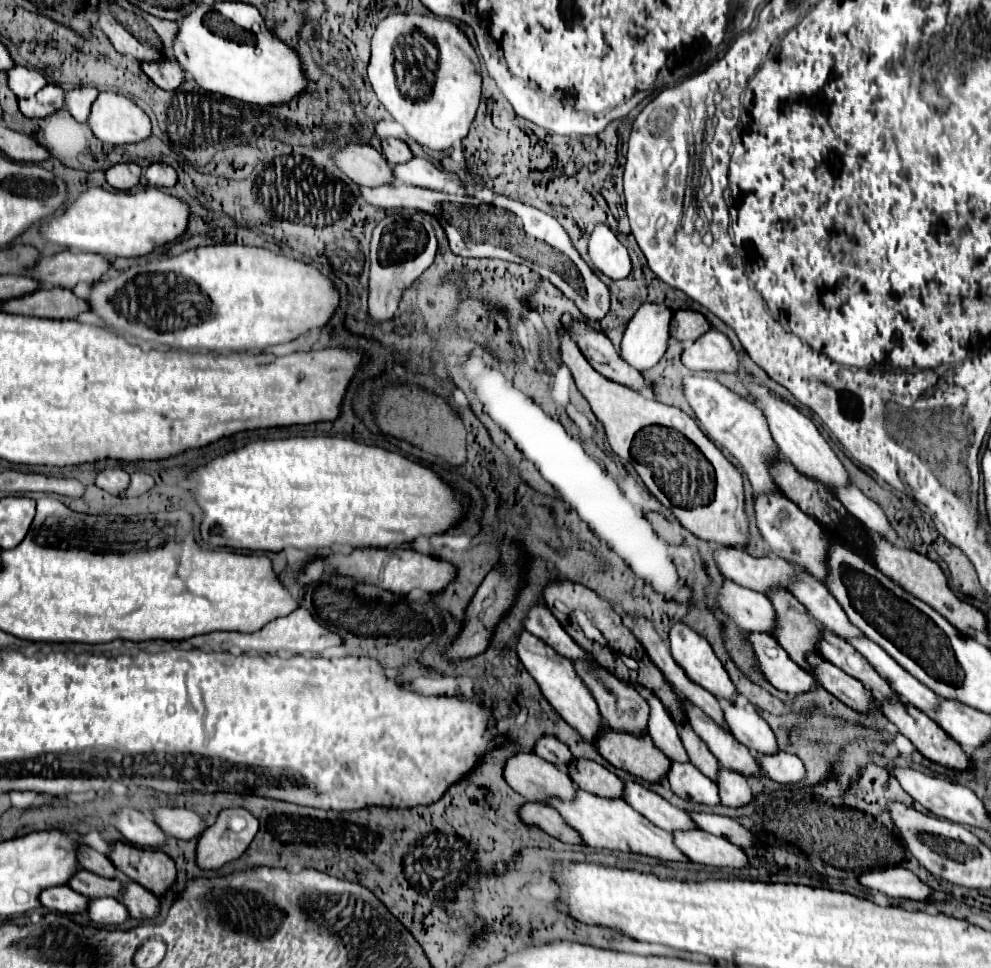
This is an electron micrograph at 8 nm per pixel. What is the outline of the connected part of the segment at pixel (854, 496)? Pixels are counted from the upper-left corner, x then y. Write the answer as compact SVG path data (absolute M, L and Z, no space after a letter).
M856 485L836 487L834 493L836 493L838 501L840 501L858 521L862 521L870 531L874 529L874 531L880 533L882 537L888 535L890 523L888 523L884 511L882 511L872 499L868 499Z

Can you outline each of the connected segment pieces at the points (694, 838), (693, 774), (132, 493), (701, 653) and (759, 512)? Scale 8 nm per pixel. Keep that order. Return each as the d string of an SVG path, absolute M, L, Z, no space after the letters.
M700 829L688 831L672 831L672 839L676 847L696 863L712 865L712 867L744 867L748 857L744 855L742 847L732 845L724 837L714 837Z
M672 761L670 771L666 773L666 781L680 797L688 797L692 801L708 805L720 803L716 783L710 781L704 773L700 773L700 769L696 769L692 763Z
M136 471L130 475L130 485L128 485L128 489L124 489L122 497L138 497L152 487L154 487L154 479L142 471Z
M678 621L674 623L674 627L670 629L670 651L672 651L672 657L676 659L676 663L686 671L686 675L702 685L704 689L708 689L710 693L714 693L718 699L726 699L726 701L734 701L734 693L736 693L736 687L732 685L726 669L722 667L720 659L714 655L710 643L698 633L694 631L692 627L688 627L686 623Z
M772 491L772 493L754 493L754 515L756 525L768 543L770 551L778 557L786 557L788 561L796 563L798 567L804 567L808 573L812 573L816 579L824 581L826 571L826 543L820 525L814 517L808 517L794 505L788 497Z

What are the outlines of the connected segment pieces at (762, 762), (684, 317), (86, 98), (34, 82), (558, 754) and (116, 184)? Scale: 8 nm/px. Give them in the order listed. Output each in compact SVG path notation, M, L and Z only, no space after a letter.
M778 751L772 755L760 755L760 753L754 755L762 773L778 783L798 783L804 777L802 761L790 753Z
M674 311L670 321L670 337L678 341L694 341L702 333L710 331L710 323L696 311Z
M80 87L80 89L66 91L64 109L78 123L84 123L88 119L88 115L90 115L90 107L92 107L92 103L94 103L96 97L98 97L98 89L94 89L94 87Z
M12 67L6 75L8 75L8 87L14 91L18 99L36 95L48 83L40 71L28 67Z
M544 735L542 739L538 739L534 745L534 753L558 767L564 767L574 759L572 753L568 751L568 747L564 743L560 743L554 735Z
M118 163L112 169L106 171L106 181L114 187L114 189L132 189L138 185L142 169L134 163Z

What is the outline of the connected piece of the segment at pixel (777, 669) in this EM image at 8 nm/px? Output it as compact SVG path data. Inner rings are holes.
M748 633L748 643L756 655L756 663L760 673L780 691L796 695L800 691L812 689L816 679L796 665L784 649L780 649L778 641L772 635L766 633Z

